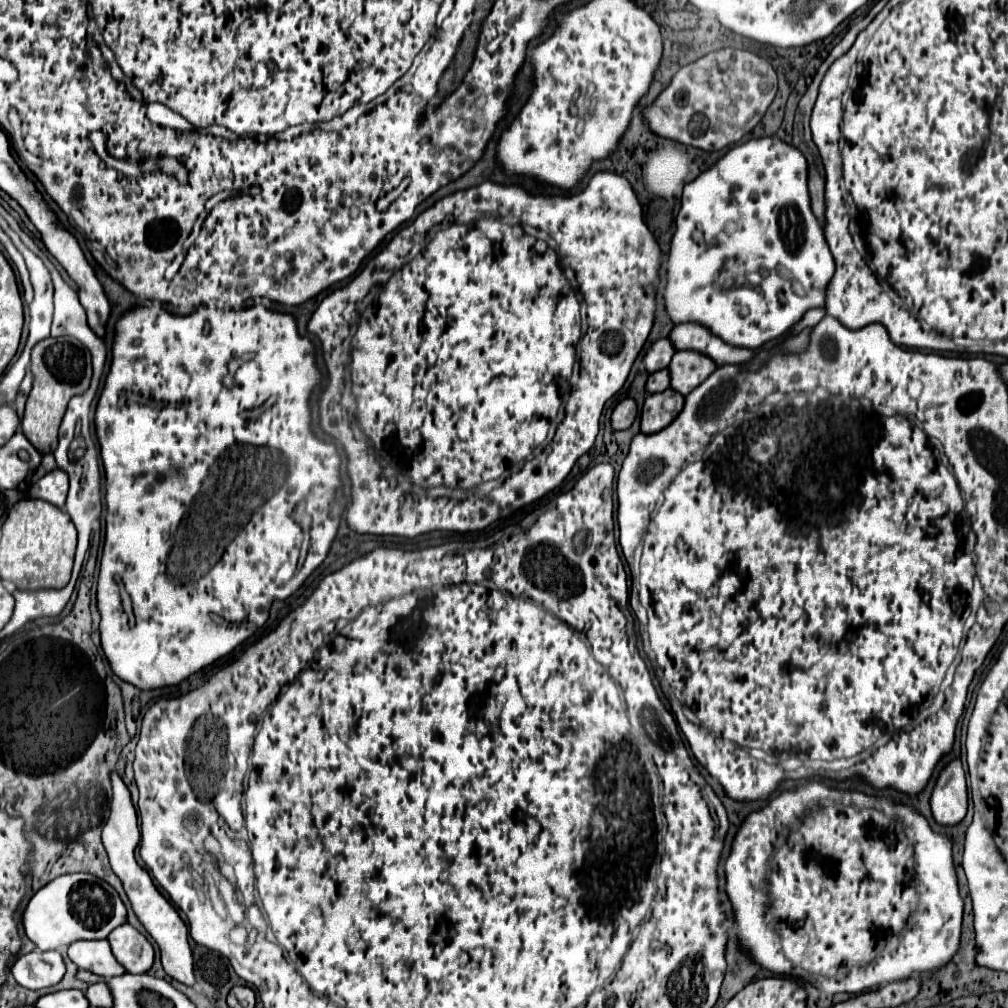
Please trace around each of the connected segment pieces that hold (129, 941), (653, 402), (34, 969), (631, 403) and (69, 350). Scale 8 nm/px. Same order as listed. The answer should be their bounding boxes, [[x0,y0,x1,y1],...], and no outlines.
[[107,924,155,974],[641,390,683,434],[11,950,65,990],[611,398,637,430],[21,336,91,452]]

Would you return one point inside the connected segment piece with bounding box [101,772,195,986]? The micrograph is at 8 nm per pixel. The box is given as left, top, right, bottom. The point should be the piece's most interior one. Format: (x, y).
(121, 834)

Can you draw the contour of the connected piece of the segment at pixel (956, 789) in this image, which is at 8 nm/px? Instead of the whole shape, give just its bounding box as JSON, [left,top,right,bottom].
[931,760,967,826]

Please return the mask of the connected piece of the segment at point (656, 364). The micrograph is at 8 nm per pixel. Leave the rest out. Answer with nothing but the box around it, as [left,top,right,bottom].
[643,338,675,374]

